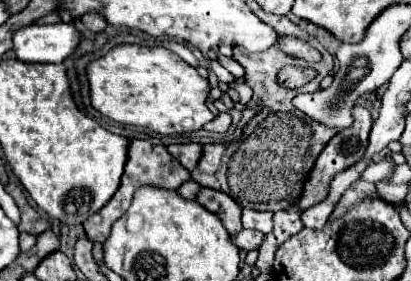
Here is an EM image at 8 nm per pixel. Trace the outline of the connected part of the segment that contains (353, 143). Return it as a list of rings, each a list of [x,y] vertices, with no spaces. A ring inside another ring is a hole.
[[[356,106],[354,108],[354,124],[342,132],[338,132],[328,144],[326,148],[322,150],[322,154],[316,158],[316,164],[306,180],[306,186],[302,190],[302,198],[298,198],[298,202],[294,204],[294,208],[300,208],[300,210],[308,210],[310,206],[322,202],[326,196],[328,196],[328,190],[330,190],[330,182],[336,174],[340,174],[342,170],[354,166],[362,154],[366,152],[366,142],[368,142],[368,134],[370,134],[370,128],[372,128],[372,116],[370,112],[364,108],[364,106]]]

